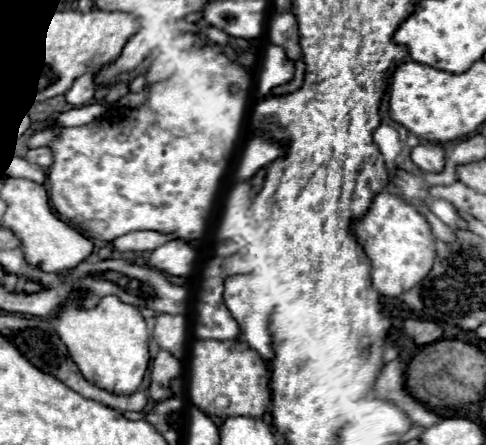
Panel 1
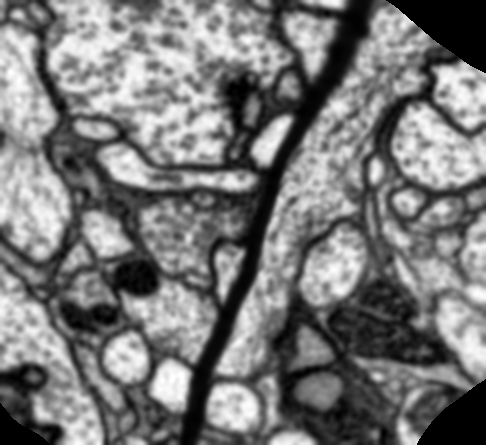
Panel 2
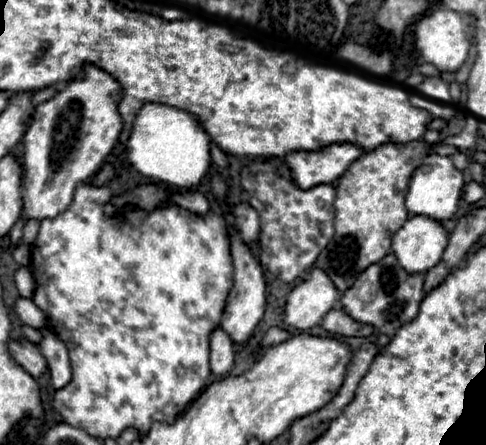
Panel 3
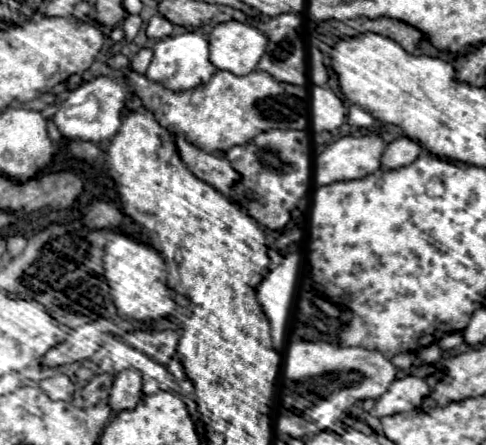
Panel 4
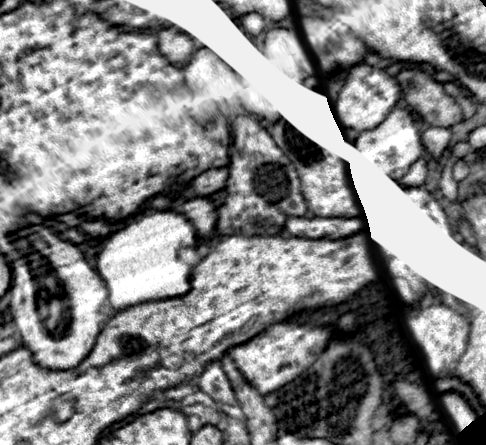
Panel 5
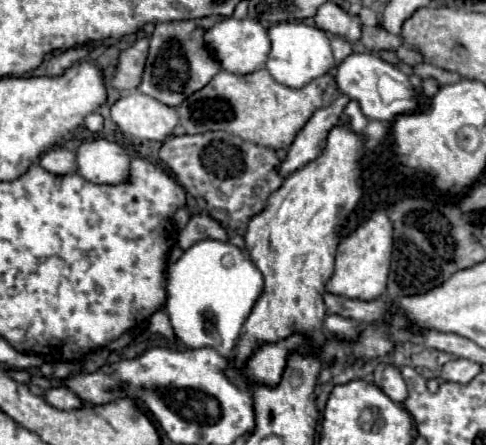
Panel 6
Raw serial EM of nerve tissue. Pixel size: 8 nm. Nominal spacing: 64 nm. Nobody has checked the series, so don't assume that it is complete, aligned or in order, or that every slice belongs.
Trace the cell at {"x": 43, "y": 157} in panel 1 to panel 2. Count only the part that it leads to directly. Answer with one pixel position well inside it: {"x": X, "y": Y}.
{"x": 43, "y": 16}

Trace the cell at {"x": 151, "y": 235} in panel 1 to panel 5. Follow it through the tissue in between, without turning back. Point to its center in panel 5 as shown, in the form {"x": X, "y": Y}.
{"x": 174, "y": 44}

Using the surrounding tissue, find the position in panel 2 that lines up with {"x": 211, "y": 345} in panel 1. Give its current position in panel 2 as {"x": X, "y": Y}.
{"x": 178, "y": 287}

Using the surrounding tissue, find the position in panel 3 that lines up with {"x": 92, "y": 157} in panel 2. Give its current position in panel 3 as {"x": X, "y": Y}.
{"x": 243, "y": 336}

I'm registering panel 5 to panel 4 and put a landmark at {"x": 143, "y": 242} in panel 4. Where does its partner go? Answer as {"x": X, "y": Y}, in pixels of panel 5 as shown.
{"x": 297, "y": 323}

